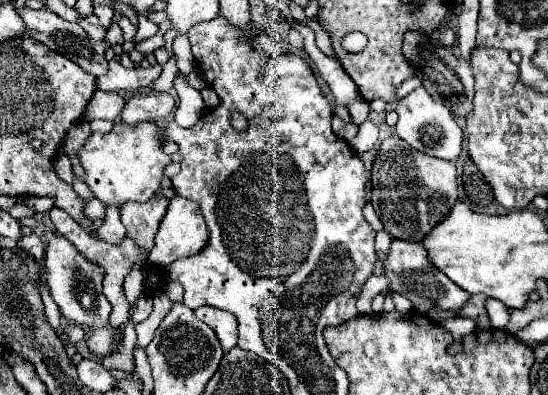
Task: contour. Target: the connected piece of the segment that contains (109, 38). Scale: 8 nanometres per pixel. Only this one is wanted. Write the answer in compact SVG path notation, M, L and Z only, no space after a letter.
M115 22L115 24L111 24L111 28L107 30L105 42L107 42L109 46L115 46L115 44L123 44L123 42L125 42L125 40L123 40L123 34L121 34L121 28L119 28L119 24L117 24L117 22Z

